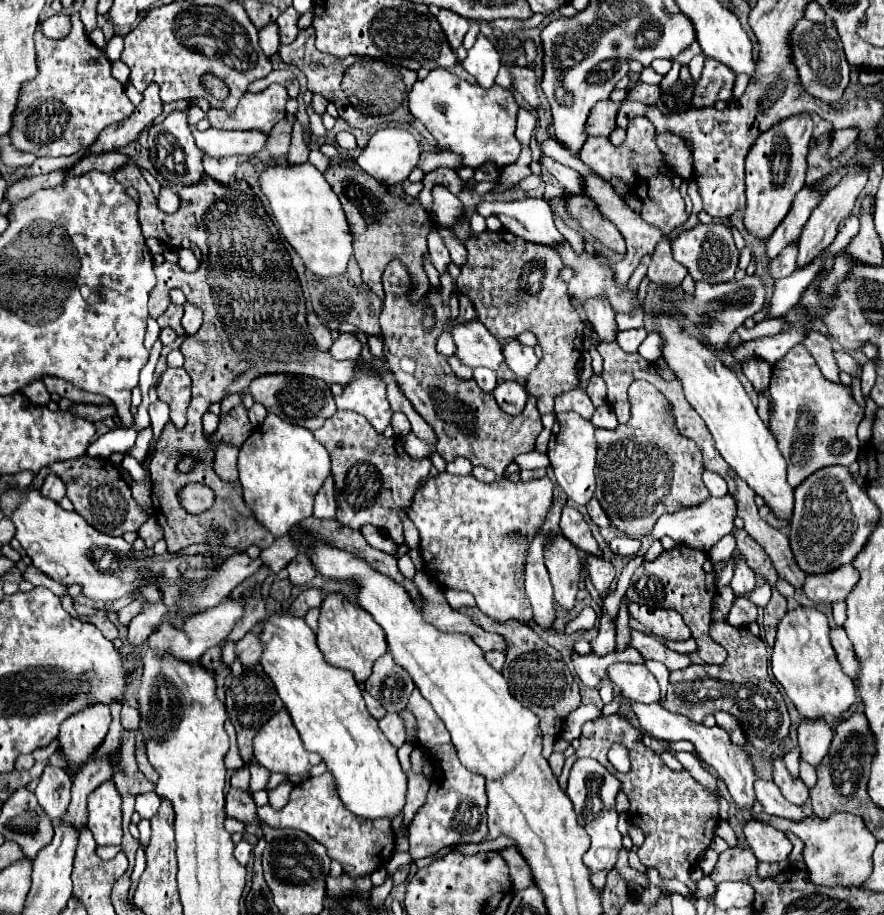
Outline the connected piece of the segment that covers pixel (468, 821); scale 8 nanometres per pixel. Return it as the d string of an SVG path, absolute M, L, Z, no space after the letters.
M418 689L412 691L406 709L416 717L416 739L422 747L428 749L430 761L434 757L434 779L428 791L426 803L418 809L416 817L412 819L408 831L410 841L410 855L412 859L430 857L436 851L450 847L456 841L464 843L480 843L488 835L488 817L486 817L486 789L484 789L484 777L478 773L468 771L458 755L456 747L450 741L450 733L444 727L442 719L434 713L430 703L420 695Z

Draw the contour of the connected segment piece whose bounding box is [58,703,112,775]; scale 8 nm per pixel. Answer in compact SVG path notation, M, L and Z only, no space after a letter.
M94 703L76 711L60 725L60 751L70 761L70 775L92 757L96 745L100 745L108 733L110 721L110 709L102 703Z

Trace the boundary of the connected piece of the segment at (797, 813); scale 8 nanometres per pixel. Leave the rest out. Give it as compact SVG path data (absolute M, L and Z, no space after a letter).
M758 779L758 781L754 783L754 791L756 791L756 799L758 799L758 801L762 803L762 807L764 807L764 813L776 815L776 817L786 817L786 819L792 819L792 821L798 821L798 819L804 817L802 807L792 805L792 803L780 793L780 789L776 787L774 781Z

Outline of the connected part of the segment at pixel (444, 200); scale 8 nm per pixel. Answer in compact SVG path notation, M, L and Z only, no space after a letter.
M438 185L432 191L432 195L434 195L432 215L442 227L454 227L456 223L460 223L466 217L466 211L464 211L464 205L460 203L460 199L456 195L452 195L446 187Z

